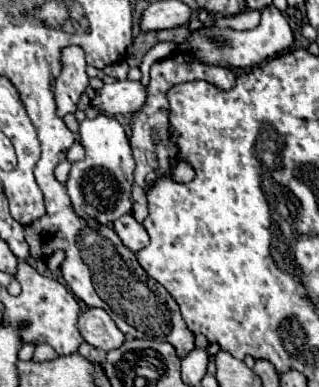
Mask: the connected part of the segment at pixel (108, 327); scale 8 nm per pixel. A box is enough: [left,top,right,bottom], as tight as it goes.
[78,308,124,352]

